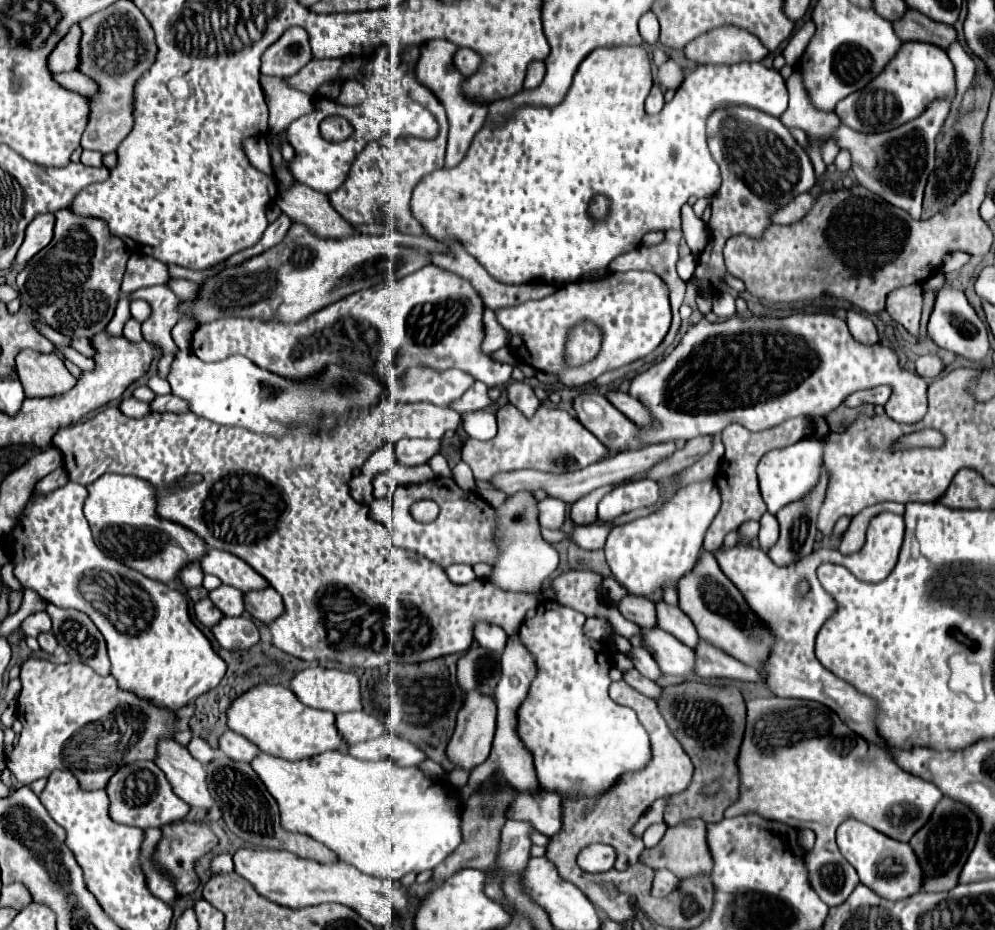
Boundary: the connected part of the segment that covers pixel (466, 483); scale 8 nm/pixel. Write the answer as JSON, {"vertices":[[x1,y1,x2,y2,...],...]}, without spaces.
{"vertices":[[460,461,460,463,452,469,452,473,454,473,454,481,456,481,462,489,470,489,470,491,476,489,476,479,472,477,472,469,470,469,468,463]]}

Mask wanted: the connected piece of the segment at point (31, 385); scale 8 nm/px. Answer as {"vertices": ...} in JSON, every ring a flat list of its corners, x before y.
{"vertices":[[24,349,16,357,16,373,24,387,26,397,54,397,70,391,76,377,66,369,64,361,56,355,42,355,32,349]]}

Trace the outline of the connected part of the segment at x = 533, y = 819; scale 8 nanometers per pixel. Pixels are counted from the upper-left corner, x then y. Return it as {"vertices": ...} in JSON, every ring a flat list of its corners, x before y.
{"vertices":[[546,789,538,797,518,793,510,817,522,817,522,821,530,821,546,837,554,837,562,831,562,797]]}

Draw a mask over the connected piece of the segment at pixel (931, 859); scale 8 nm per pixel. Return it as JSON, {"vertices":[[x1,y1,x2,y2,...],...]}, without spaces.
{"vertices":[[944,797,930,821,922,827,922,831,918,831,912,839,910,839,910,847,914,849,920,869,922,869,922,889,920,891,950,891,960,877,960,871,974,847,978,835,978,817,970,815,970,809,966,809,966,805,950,801,948,797]]}

